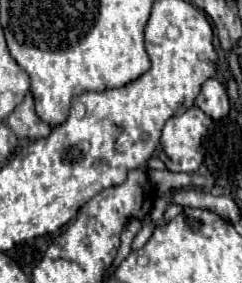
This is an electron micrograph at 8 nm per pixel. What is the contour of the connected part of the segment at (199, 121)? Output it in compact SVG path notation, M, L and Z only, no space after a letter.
M191 106L179 116L171 116L163 128L161 136L161 160L171 172L197 172L203 162L201 140L211 126L211 118Z

